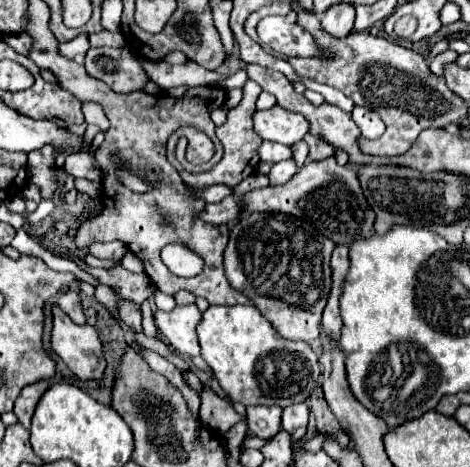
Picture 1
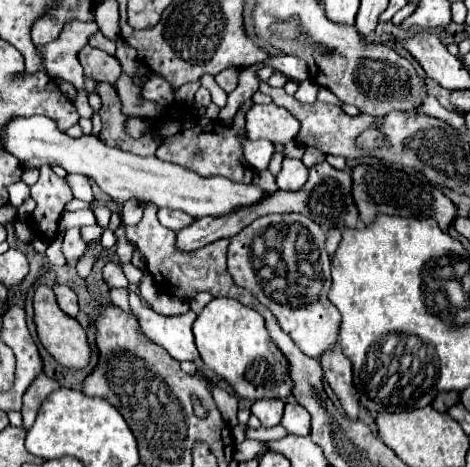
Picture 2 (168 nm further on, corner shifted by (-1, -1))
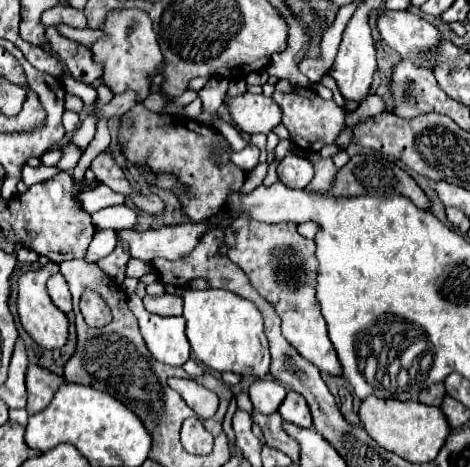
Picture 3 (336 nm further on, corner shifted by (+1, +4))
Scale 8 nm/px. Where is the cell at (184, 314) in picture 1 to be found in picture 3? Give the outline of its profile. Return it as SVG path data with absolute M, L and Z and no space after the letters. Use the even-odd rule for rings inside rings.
M132 294L128 296L128 306L138 318L140 332L150 354L168 366L182 366L190 358L190 344L186 340L186 320L182 316L156 316L144 310L142 300Z

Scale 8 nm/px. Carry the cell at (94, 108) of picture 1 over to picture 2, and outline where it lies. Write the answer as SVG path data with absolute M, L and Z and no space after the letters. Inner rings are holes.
M66 23L62 35L56 41L50 41L46 45L36 45L36 51L42 59L44 71L52 79L66 79L76 85L80 91L80 97L76 97L74 105L80 117L94 117L94 109L90 107L86 99L86 89L84 89L84 71L78 61L78 53L82 47L88 45L90 35L98 31L96 23Z

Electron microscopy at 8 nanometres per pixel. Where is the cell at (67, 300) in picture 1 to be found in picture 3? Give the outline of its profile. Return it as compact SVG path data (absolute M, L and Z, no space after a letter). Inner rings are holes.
M54 274L48 280L48 294L52 298L52 302L62 310L62 312L70 312L72 310L72 296L68 292L68 284L64 280L62 274Z

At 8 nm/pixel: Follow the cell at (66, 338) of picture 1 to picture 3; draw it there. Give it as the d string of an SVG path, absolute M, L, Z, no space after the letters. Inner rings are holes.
M49 261L42 268L38 270L30 270L30 272L24 272L20 278L18 278L18 300L16 300L16 306L18 306L18 316L20 316L20 322L24 326L24 330L32 336L32 340L42 346L42 348L62 348L66 344L66 338L68 338L68 318L64 312L60 312L54 302L50 300L48 292L46 292L46 280L55 273L59 272L59 264Z

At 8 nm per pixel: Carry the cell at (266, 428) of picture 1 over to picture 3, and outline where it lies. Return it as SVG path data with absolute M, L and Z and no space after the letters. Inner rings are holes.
M274 378L256 380L250 386L250 400L254 404L254 410L264 412L264 414L276 412L284 396L286 396L286 388Z

